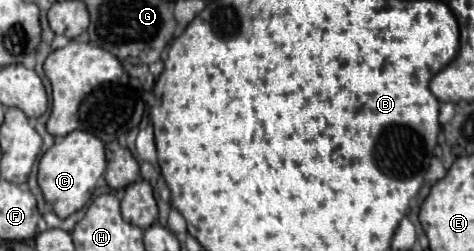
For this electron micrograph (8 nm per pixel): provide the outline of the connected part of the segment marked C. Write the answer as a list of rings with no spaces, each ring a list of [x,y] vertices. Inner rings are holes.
[[[72,131],[42,155],[38,163],[38,185],[42,187],[44,199],[52,205],[52,211],[66,219],[88,203],[96,189],[96,181],[104,175],[104,169],[106,169],[104,143],[92,133]]]

